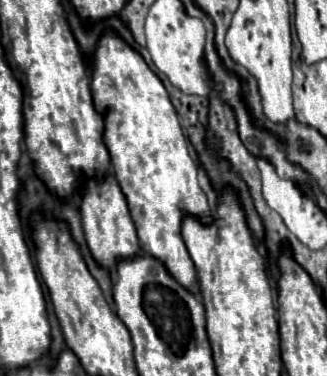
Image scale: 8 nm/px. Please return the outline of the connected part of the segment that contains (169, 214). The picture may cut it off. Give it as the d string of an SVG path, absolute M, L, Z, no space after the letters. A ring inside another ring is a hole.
M105 31L101 39L97 41L93 61L91 61L91 89L93 89L95 107L99 107L105 117L105 145L109 149L113 173L121 185L123 195L127 197L129 211L137 227L141 251L151 253L151 257L163 261L169 273L183 287L197 293L199 283L195 277L195 265L181 237L181 219L185 215L195 215L207 223L211 221L213 215L211 215L207 197L197 183L197 167L187 153L185 137L183 137L177 113L169 101L167 89L163 87L161 79L149 69L145 59L133 47L129 47L115 31Z

